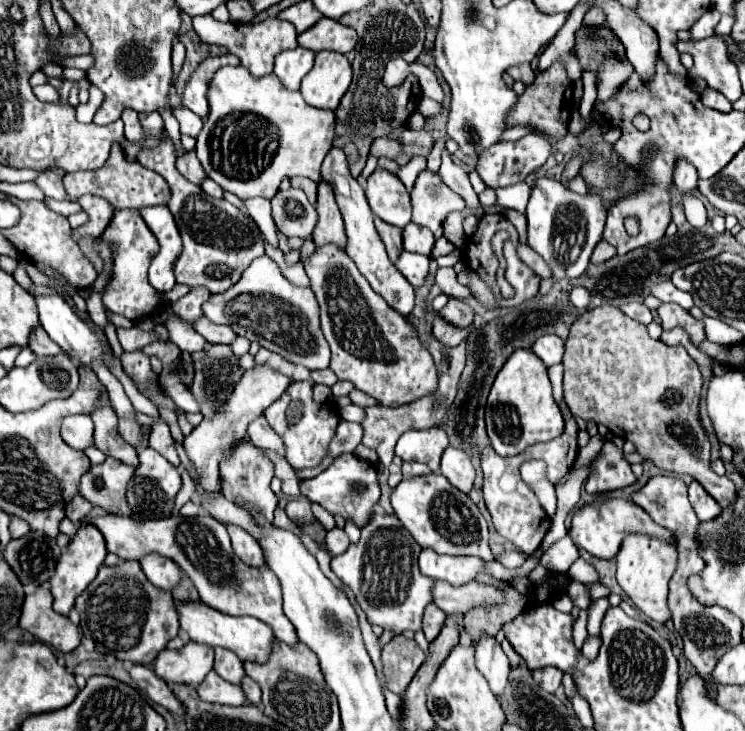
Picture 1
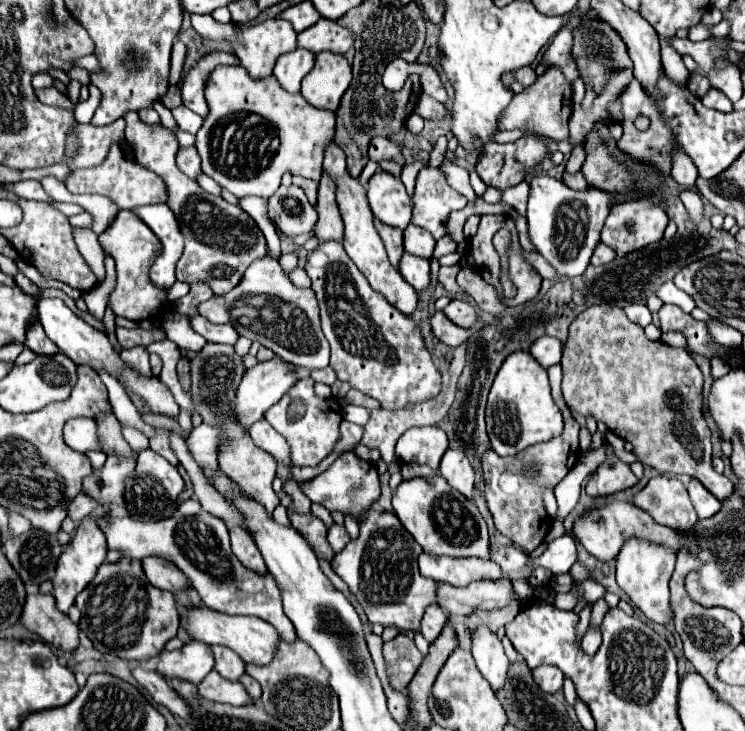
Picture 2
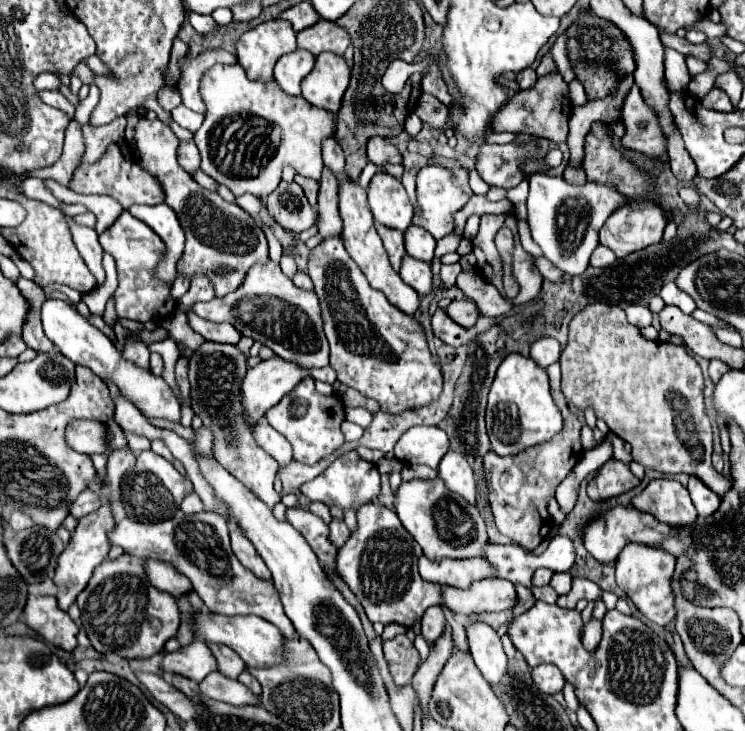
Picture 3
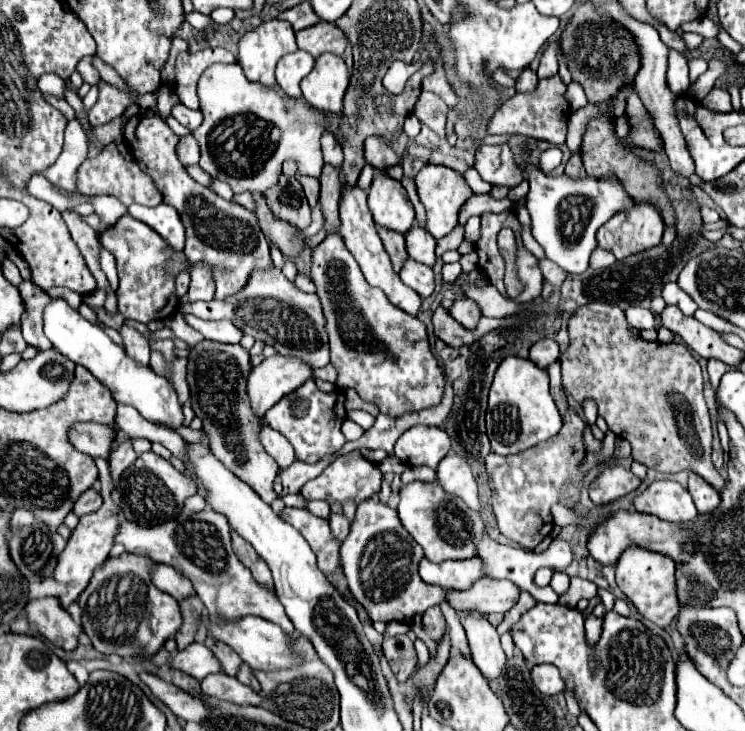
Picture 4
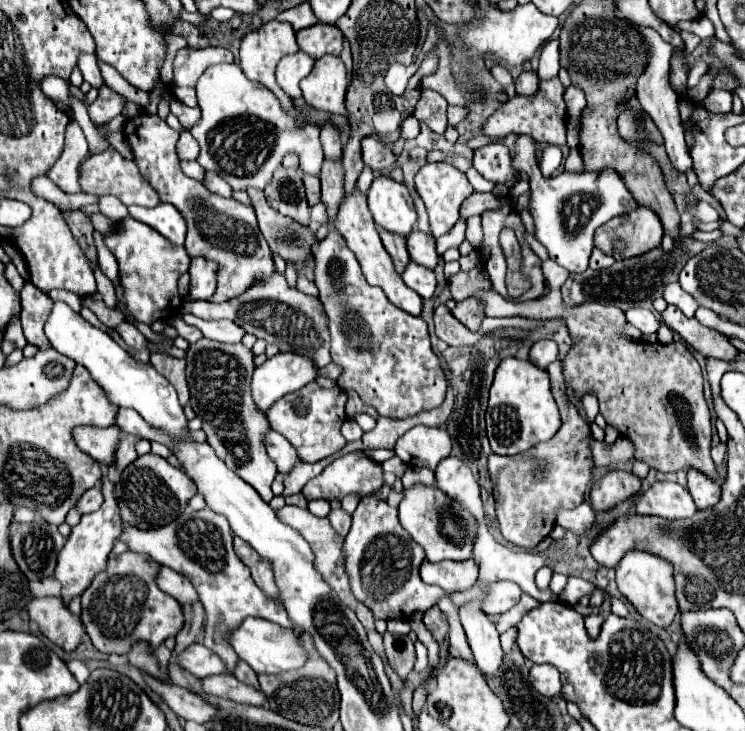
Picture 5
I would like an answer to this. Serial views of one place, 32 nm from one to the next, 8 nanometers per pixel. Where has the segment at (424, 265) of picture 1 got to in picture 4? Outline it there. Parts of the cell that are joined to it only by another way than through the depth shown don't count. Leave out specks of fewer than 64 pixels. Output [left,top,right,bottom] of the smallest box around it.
[400,258,434,298]

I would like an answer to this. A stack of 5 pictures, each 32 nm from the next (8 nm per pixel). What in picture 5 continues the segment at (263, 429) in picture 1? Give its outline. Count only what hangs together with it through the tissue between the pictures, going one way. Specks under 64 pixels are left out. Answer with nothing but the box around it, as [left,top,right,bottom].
[266,430,298,476]

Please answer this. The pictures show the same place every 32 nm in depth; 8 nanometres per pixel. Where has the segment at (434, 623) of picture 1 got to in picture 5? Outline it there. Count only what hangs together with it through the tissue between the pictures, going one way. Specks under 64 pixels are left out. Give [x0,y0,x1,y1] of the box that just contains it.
[424,605,449,645]

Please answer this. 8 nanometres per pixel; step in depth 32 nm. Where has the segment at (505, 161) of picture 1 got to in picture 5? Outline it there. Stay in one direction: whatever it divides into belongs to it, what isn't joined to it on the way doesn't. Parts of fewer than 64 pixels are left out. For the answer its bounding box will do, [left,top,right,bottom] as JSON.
[474,144,514,184]

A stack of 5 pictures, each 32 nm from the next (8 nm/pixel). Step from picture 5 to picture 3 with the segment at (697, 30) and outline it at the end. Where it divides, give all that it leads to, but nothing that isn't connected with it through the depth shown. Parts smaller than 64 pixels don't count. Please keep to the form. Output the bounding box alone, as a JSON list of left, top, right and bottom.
[686,20,726,38]

